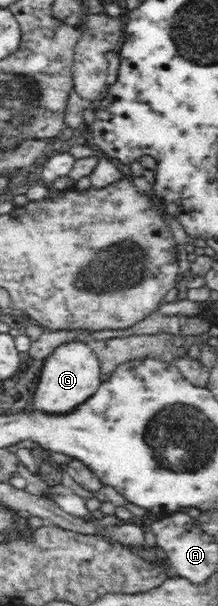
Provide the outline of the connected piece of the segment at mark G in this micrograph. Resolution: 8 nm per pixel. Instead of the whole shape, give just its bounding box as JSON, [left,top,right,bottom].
[34,342,101,416]

